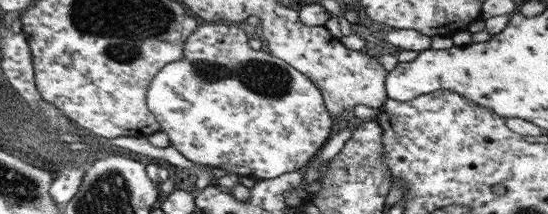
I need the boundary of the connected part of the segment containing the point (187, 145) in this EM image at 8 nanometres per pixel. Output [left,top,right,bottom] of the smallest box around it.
[145,22,336,180]

